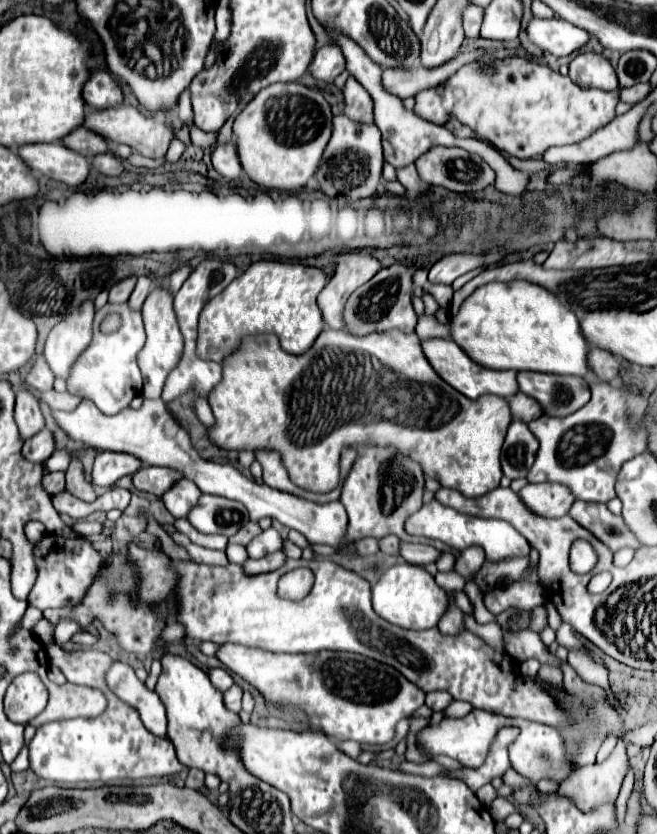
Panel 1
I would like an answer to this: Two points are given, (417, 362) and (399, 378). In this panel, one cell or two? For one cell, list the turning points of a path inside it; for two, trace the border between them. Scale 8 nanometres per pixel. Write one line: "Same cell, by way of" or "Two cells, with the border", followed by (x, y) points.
Same cell, by way of (408, 371)

